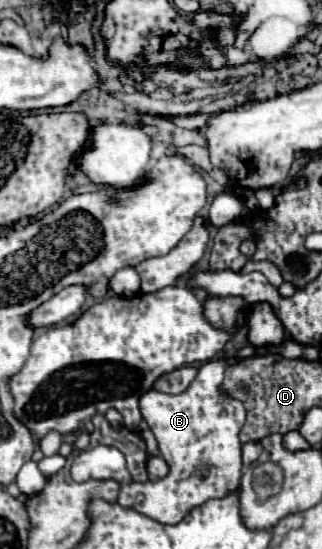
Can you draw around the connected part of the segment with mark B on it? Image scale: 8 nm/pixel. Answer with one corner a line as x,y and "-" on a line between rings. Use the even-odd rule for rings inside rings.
214,358
200,368
194,382
182,394
174,396
148,390
140,396
142,418
156,436
160,456
168,462
170,472
162,480
124,484
118,496
122,508
132,508
160,524
178,524
194,506
200,506
210,498
222,498
228,490
240,486
242,444
238,434
244,426
244,406
240,400
226,398
218,392
226,368
226,358

